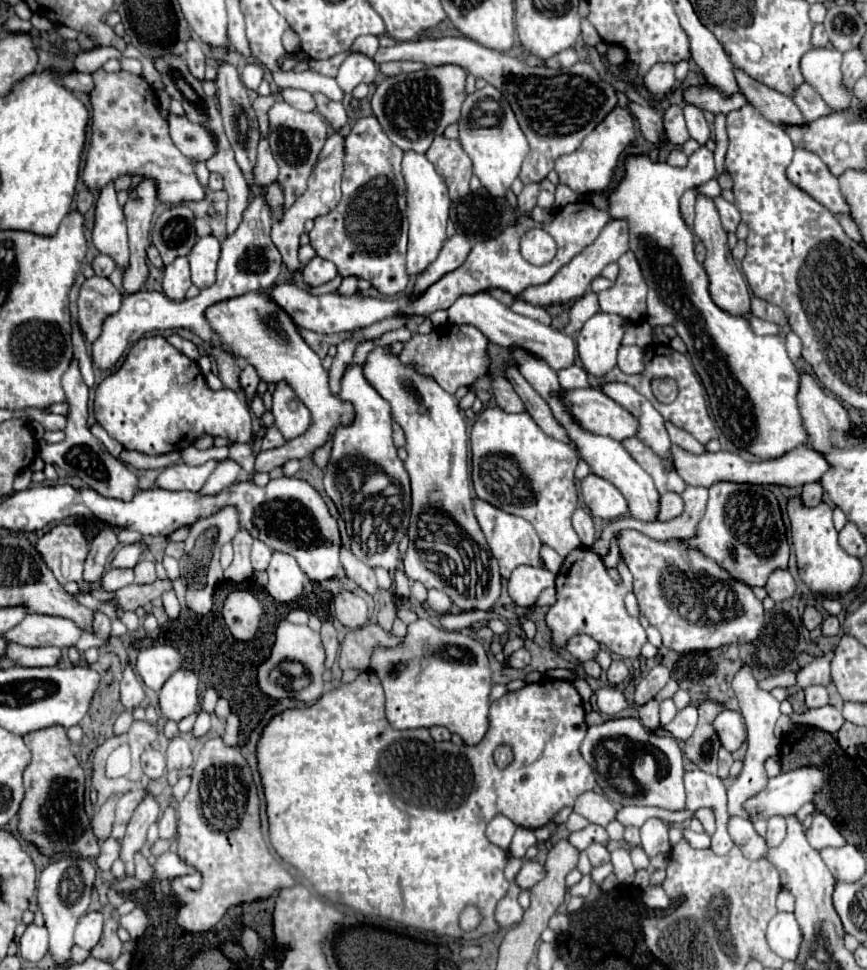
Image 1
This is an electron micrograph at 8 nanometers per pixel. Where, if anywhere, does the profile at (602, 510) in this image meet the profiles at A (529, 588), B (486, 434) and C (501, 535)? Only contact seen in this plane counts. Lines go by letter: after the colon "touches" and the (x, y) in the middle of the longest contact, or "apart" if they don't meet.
A: apart
B: touches (579, 492)
C: apart

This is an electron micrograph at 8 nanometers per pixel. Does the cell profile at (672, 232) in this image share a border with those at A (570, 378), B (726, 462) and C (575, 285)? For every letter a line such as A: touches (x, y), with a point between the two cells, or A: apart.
A: apart
B: touches (783, 455)
C: touches (626, 227)

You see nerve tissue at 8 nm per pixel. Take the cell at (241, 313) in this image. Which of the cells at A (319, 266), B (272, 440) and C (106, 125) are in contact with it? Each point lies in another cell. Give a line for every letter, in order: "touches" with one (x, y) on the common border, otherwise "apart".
A: apart
B: touches (274, 448)
C: apart

